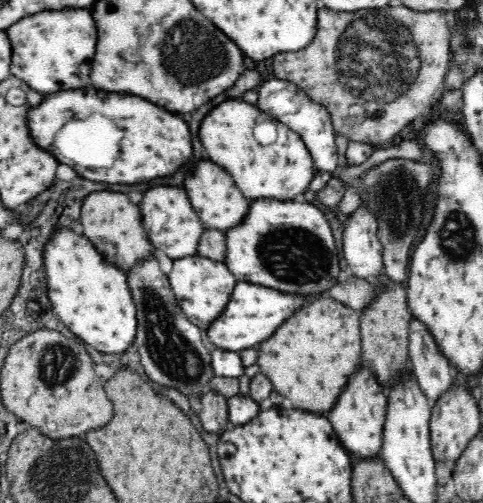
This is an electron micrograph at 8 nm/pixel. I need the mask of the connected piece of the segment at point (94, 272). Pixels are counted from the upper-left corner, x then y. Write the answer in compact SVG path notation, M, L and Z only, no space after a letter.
M71 231L53 235L45 249L47 289L55 315L78 339L105 355L126 353L136 339L136 305L127 275L107 263L95 247Z

